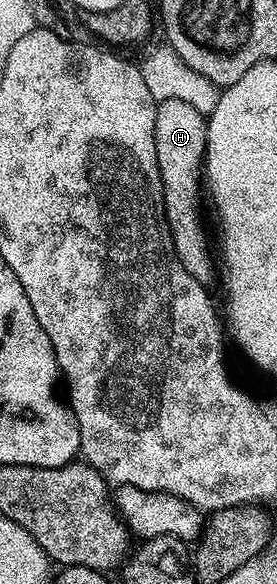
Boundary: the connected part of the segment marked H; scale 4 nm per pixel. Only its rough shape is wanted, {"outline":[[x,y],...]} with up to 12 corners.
{"outline":[[156,107],[154,139],[174,251],[204,279],[205,114]]}

